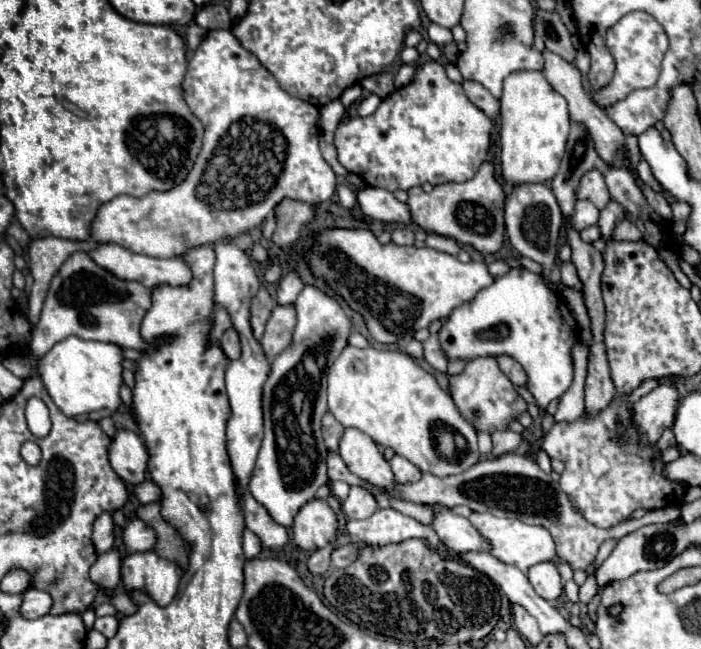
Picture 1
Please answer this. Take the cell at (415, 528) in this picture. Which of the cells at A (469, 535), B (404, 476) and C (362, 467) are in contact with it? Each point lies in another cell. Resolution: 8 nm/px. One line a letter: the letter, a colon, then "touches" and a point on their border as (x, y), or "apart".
A: touches (437, 535)
B: apart
C: apart

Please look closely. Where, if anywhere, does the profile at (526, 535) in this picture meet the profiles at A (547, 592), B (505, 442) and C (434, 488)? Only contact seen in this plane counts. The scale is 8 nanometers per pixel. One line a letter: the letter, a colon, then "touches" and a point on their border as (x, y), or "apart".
A: touches (539, 563)
B: apart
C: touches (524, 523)

